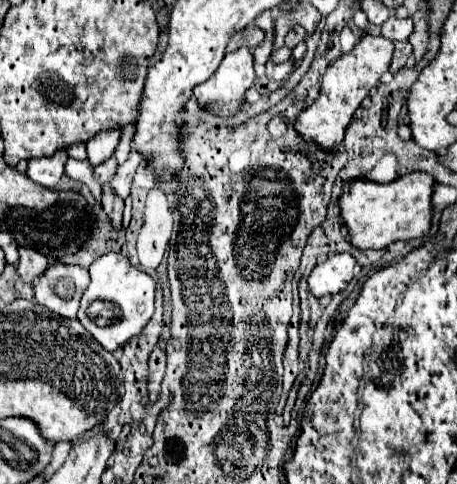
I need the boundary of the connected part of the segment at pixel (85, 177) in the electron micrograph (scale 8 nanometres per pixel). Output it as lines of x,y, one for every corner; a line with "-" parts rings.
69,157
67,163
65,163
65,175
87,185
91,190
91,195
101,203
101,187
93,179
93,171
91,171
89,161
75,161
75,159

